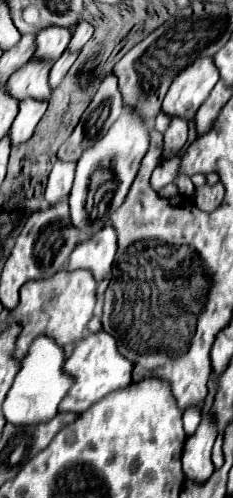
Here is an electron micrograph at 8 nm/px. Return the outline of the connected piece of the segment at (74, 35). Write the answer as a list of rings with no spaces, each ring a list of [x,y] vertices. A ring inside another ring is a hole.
[[[81,20],[73,30],[71,30],[71,40],[65,52],[79,52],[83,48],[83,44],[91,38],[93,34],[93,26],[87,20]]]

